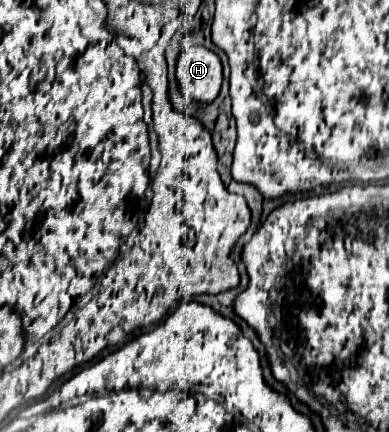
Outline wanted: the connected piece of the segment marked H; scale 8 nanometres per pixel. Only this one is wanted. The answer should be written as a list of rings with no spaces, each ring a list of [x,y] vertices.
[[[188,46],[178,56],[180,90],[198,102],[212,102],[222,84],[222,62],[206,46]]]

